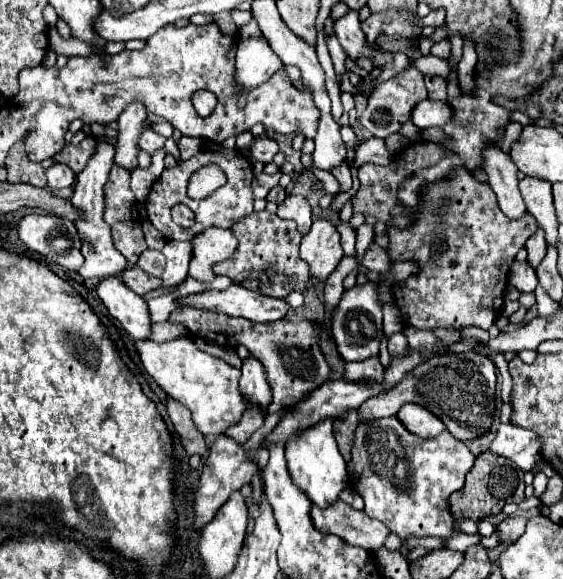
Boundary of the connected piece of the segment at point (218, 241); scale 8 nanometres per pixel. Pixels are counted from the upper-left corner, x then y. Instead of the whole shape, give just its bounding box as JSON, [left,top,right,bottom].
[190,229,236,281]

